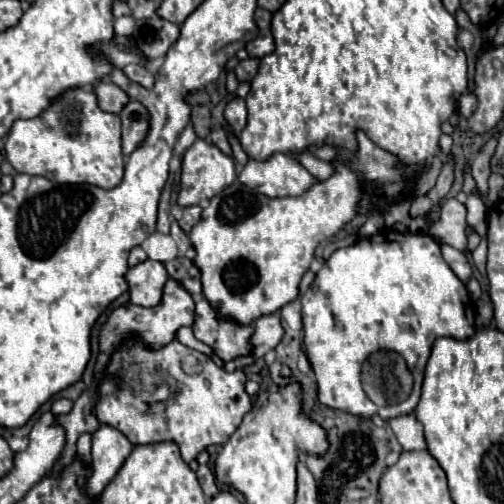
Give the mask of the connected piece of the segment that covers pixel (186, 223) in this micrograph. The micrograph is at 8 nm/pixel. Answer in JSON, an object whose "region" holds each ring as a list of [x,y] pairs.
{"region":[[[188,206],[188,208],[184,208],[184,216],[180,218],[180,228],[186,232],[186,234],[190,234],[190,230],[192,230],[192,226],[200,220],[200,214],[202,214],[202,208],[200,206]]]}

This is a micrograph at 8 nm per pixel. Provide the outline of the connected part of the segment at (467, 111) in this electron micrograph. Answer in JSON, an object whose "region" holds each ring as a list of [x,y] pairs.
{"region":[[[464,92],[464,94],[460,96],[460,108],[458,108],[458,112],[460,112],[464,118],[470,118],[470,114],[474,114],[476,106],[478,106],[476,94],[474,94],[474,92]]]}

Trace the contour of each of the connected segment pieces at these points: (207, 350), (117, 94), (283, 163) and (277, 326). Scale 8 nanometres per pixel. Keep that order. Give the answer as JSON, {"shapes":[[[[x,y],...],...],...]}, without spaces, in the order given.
{"shapes":[[[[180,328],[180,330],[178,330],[178,334],[176,334],[176,338],[178,338],[184,346],[190,346],[190,348],[194,348],[194,350],[198,350],[198,352],[206,354],[206,356],[212,356],[212,354],[214,354],[210,346],[206,346],[204,342],[200,342],[200,340],[194,336],[192,328]]],[[[108,82],[98,84],[94,88],[94,92],[98,98],[98,106],[106,112],[112,112],[112,114],[118,114],[124,108],[124,104],[130,100],[122,88],[118,88],[116,84],[108,84]]],[[[274,154],[268,160],[250,158],[238,180],[268,198],[298,196],[316,182],[304,166],[286,154]]],[[[266,314],[260,316],[258,320],[254,320],[254,334],[250,338],[250,354],[240,356],[234,360],[236,368],[244,368],[254,364],[258,358],[262,358],[268,350],[274,350],[276,344],[282,340],[282,320],[278,314]]]]}

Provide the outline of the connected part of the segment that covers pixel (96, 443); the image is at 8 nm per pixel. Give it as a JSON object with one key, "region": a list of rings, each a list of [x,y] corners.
{"region":[[[102,424],[92,434],[92,476],[88,482],[90,496],[98,496],[112,482],[130,450],[130,440],[120,430],[114,430],[114,426]]]}

